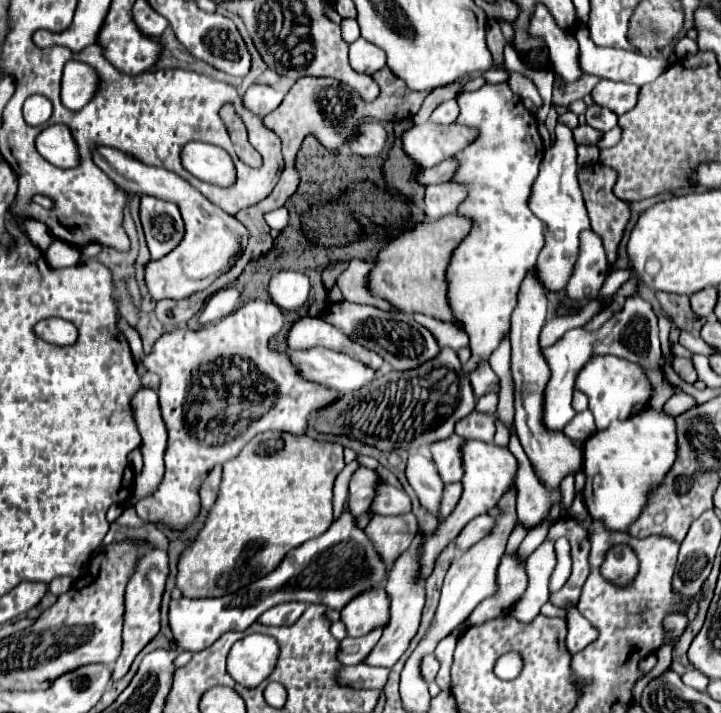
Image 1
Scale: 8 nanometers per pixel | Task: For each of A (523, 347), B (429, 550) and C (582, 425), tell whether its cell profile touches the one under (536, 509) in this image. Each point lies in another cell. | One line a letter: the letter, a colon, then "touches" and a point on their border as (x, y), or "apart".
A: touches (530, 463)
B: touches (516, 461)
C: apart

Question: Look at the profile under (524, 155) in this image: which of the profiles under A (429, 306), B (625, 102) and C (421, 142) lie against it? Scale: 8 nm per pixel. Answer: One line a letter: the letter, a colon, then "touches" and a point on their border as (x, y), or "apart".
A: touches (448, 261)
B: apart
C: touches (468, 143)

